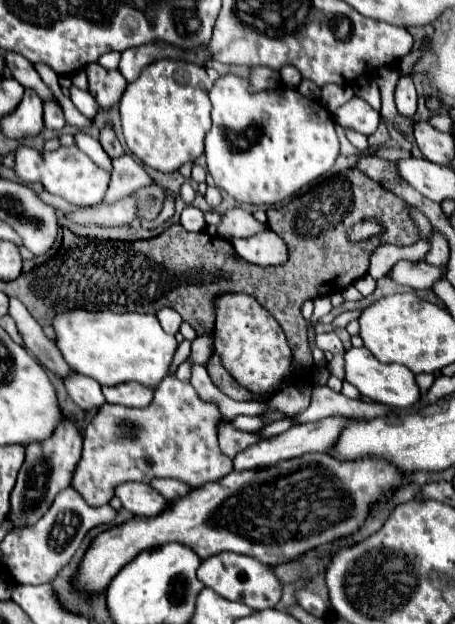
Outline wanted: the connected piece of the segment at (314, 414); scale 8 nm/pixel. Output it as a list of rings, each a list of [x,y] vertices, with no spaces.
[[[314,387],[312,389],[312,403],[306,411],[298,413],[292,417],[294,423],[312,423],[320,421],[324,417],[332,415],[346,415],[346,417],[364,417],[364,419],[374,419],[374,417],[384,417],[388,415],[388,407],[380,403],[364,403],[364,401],[354,401],[344,397],[342,393],[332,391],[330,387]]]

